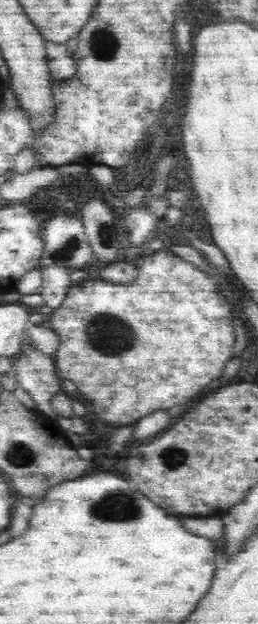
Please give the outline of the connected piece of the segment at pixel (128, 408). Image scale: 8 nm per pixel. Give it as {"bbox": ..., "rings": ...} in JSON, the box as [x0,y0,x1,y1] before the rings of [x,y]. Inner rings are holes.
{"bbox":[45,248,236,424],"rings":[[[162,248],[156,250],[156,252],[144,250],[134,253],[133,259],[136,262],[140,276],[132,284],[112,282],[102,276],[86,276],[79,282],[70,282],[66,286],[66,294],[64,294],[62,302],[54,308],[52,313],[45,316],[45,323],[52,329],[58,339],[58,348],[52,356],[57,376],[61,379],[68,378],[74,381],[78,393],[86,396],[98,416],[103,420],[116,422],[116,424],[130,424],[132,420],[138,420],[138,418],[142,418],[142,416],[146,416],[146,414],[150,414],[158,408],[170,409],[178,402],[188,402],[192,396],[195,399],[201,390],[208,388],[211,382],[220,379],[227,363],[233,361],[231,352],[234,348],[234,342],[236,342],[232,307],[226,303],[222,293],[218,291],[220,281],[216,281],[212,275],[200,270],[198,266],[188,262],[186,258],[178,256],[173,251],[162,250]]]}

